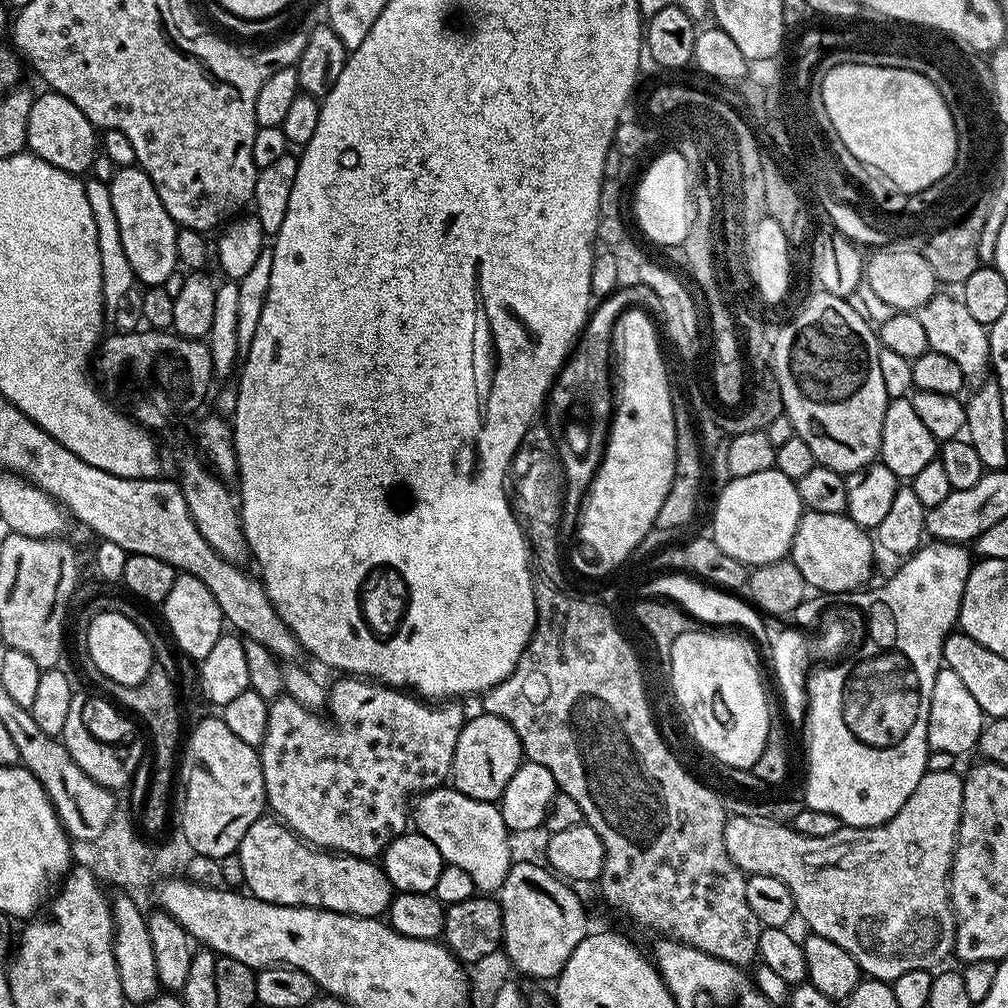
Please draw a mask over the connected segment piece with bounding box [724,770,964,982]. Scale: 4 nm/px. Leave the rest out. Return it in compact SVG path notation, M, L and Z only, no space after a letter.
M927 771L894 818L873 828L842 826L830 838L806 838L806 834L798 834L787 823L729 815L724 831L726 850L748 876L770 874L770 878L786 882L786 890L790 890L796 903L796 916L804 919L815 935L838 942L858 962L865 977L891 982L909 970L935 969L940 966L935 964L953 955L956 915L948 899L948 875L952 872L952 855L962 818L963 790L959 771Z

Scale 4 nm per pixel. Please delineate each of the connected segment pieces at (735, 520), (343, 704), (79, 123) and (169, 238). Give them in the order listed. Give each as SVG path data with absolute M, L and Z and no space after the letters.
M775 467L770 470L762 470L758 474L746 474L746 478L732 478L729 484L720 492L716 500L716 513L712 516L711 539L716 541L730 558L738 558L738 562L749 566L759 566L778 562L785 559L792 551L794 534L798 530L798 522L802 515L800 495L796 489L796 481L786 478Z
M351 674L341 675L340 680L330 684L330 699L327 702L327 711L332 711L332 724L323 720L320 712L311 712L303 709L294 698L281 694L271 701L268 706L268 721L266 734L258 745L262 778L266 786L267 807L271 815L296 833L305 844L311 844L317 850L331 850L337 854L357 856L363 860L376 860L383 857L384 851L393 839L407 833L410 828L410 805L415 794L423 794L433 788L439 788L452 775L454 762L454 746L458 746L458 734L462 730L466 713L459 708L456 702L425 702L421 697L408 690L390 688L387 684L373 682L367 678L357 678Z
M46 90L33 99L30 115L27 118L27 151L33 156L66 170L71 176L83 177L84 171L91 166L98 156L98 132L82 110L70 102L64 95Z
M139 166L116 168L112 180L108 184L110 202L114 202L114 218L118 218L118 234L122 234L122 247L126 249L126 259L134 270L137 281L144 286L163 286L166 278L178 268L176 258L176 234L178 225L166 214L166 206L162 206L162 198L158 198L158 190L154 190L154 182Z

